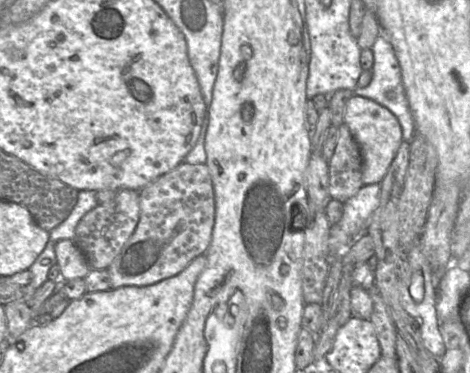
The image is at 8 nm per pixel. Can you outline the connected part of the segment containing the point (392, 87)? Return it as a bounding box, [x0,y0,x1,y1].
[354,35,416,143]

